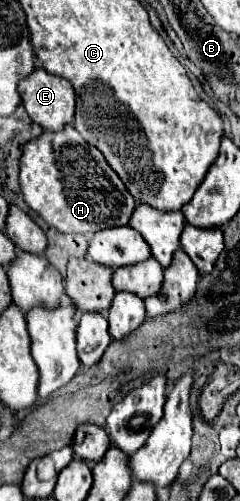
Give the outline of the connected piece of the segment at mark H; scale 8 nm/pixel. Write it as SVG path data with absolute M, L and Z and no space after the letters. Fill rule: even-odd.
M65 124L65 128L59 132L45 130L41 136L29 140L23 146L23 154L19 158L19 180L21 180L21 192L25 196L25 202L49 226L55 226L59 232L95 234L105 228L125 226L135 208L133 196L129 194L129 190L125 188L117 172L107 164L105 156L95 146L87 144L71 124Z

